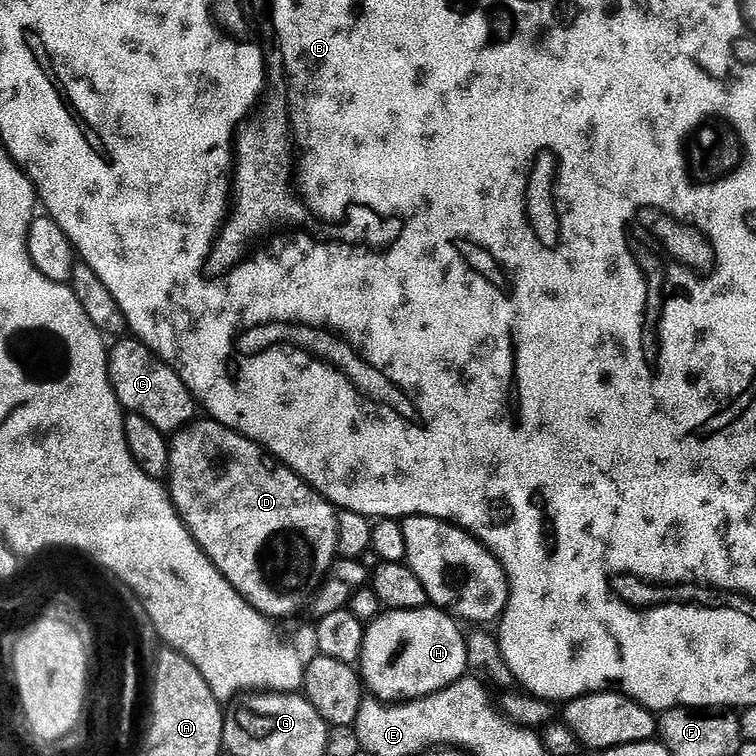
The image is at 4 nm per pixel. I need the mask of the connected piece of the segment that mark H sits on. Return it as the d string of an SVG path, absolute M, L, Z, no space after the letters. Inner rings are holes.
M431 606L413 612L381 611L364 630L358 671L365 689L381 702L407 702L465 679L467 639L459 627L448 613Z

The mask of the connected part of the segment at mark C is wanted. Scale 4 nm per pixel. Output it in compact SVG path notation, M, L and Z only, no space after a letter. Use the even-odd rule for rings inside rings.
M120 338L115 342L108 353L108 377L125 413L142 414L146 422L158 426L165 434L175 434L197 419L198 405L192 391L165 360L154 355L141 340Z

